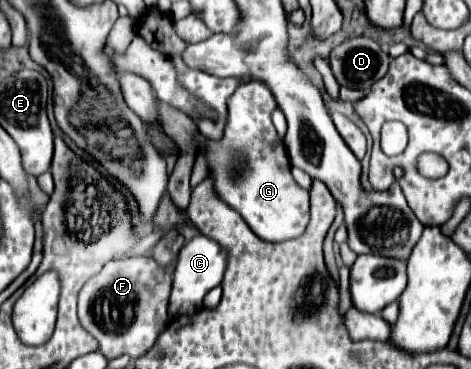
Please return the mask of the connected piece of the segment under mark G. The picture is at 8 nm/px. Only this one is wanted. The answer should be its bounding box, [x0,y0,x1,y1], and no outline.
[197,82,309,242]

